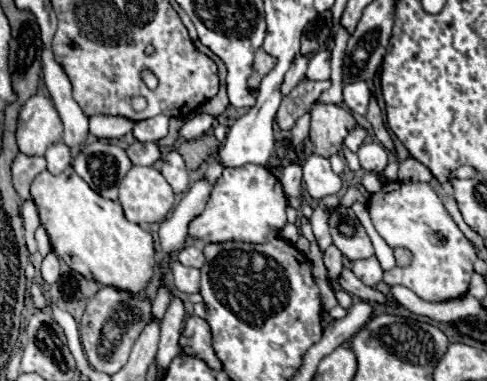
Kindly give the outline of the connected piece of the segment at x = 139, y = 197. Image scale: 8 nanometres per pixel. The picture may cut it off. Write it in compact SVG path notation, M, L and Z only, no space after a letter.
M133 166L119 184L119 204L129 222L163 222L173 202L169 182L153 166Z

